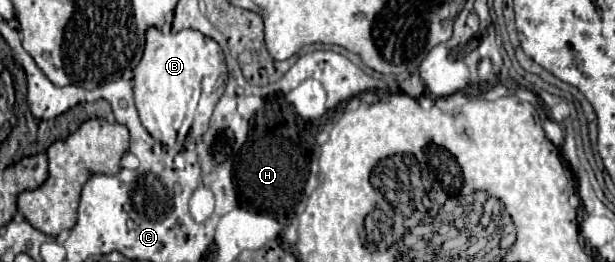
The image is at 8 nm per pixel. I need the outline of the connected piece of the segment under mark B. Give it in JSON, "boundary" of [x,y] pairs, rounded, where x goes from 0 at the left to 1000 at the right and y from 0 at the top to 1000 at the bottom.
{"boundary":[[[242,103],[233,218],[216,263],[216,286],[220,401],[229,469],[249,531],[272,553],[288,546],[288,508],[307,424],[311,378],[317,378],[317,355],[330,355],[330,378],[337,378],[333,447],[343,450],[356,370],[366,347],[363,309],[369,302],[369,248],[356,164],[317,111],[298,111],[291,126],[262,126],[259,111]]]}

